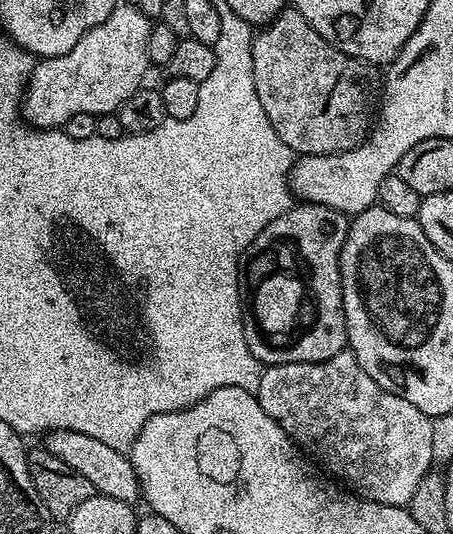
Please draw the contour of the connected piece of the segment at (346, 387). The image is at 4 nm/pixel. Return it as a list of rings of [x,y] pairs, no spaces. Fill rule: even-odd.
[[[351,349],[340,351],[321,363],[274,363],[265,366],[254,394],[262,409],[282,425],[305,455],[318,461],[329,476],[347,485],[363,499],[407,507],[410,497],[414,497],[414,489],[418,489],[418,481],[433,470],[432,454],[436,451],[433,420],[422,413],[422,409],[410,405],[410,401],[382,389],[382,385],[378,385],[362,365],[358,365]]]

